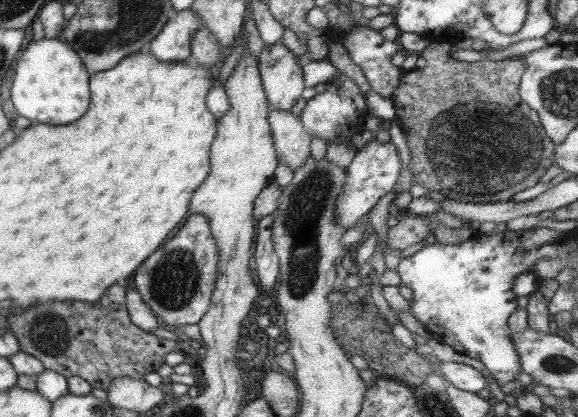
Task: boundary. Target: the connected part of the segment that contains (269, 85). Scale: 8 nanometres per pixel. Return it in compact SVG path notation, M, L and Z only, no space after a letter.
M282 41L264 46L259 72L270 109L290 110L300 99L305 89L302 63Z

